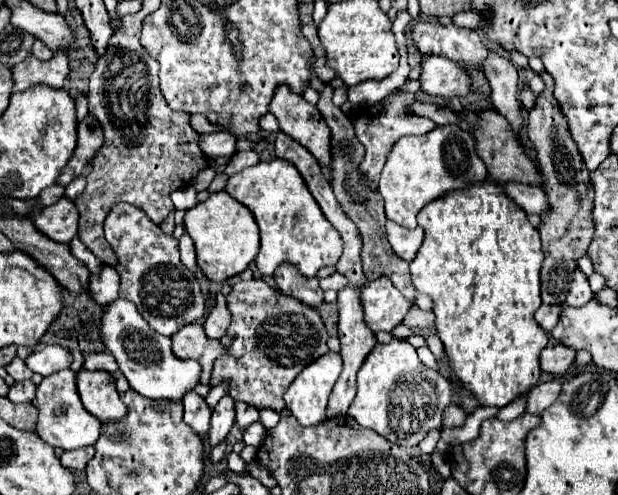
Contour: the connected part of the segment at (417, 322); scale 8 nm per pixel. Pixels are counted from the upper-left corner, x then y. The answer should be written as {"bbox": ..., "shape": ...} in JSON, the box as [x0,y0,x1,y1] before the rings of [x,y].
{"bbox":[402,308,434,330],"shape":[[[412,308],[412,310],[406,314],[406,318],[404,318],[402,324],[408,326],[408,328],[428,330],[428,328],[432,328],[432,324],[434,324],[434,314],[432,314],[432,312],[426,312],[426,310],[420,310],[420,308]]]}

